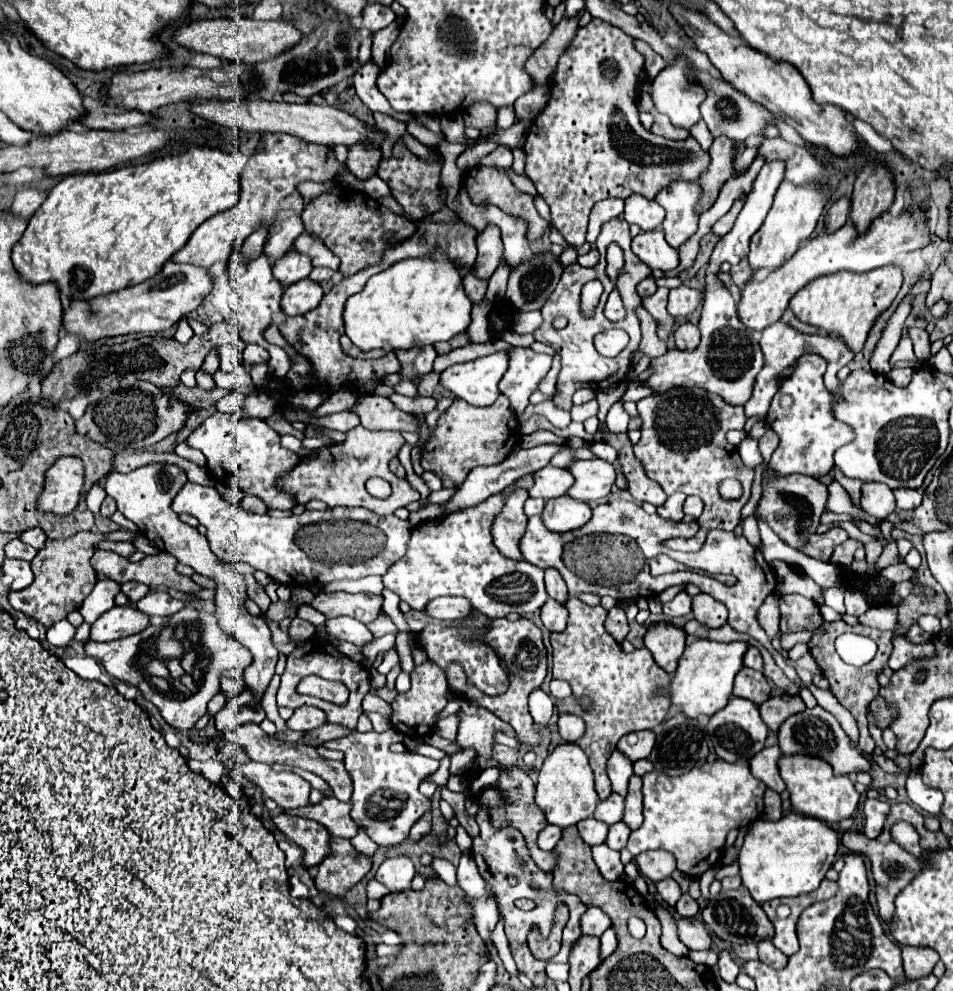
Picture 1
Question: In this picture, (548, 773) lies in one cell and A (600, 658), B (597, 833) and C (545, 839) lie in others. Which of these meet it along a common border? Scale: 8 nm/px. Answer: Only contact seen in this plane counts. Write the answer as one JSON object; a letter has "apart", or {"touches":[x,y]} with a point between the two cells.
{"A":{"touches":[590,769]},"B":{"touches":[583,819]},"C":{"touches":[556,825]}}

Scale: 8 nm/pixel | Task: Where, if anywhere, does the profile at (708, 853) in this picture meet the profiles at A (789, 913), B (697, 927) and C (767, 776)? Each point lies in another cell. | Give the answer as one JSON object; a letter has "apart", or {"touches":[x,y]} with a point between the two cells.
{"A":"apart","B":"apart","C":{"touches":[756,777]}}

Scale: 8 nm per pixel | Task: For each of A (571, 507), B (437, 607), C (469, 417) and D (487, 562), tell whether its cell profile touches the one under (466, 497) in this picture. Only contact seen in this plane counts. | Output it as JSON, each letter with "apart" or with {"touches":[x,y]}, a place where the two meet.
{"A":"apart","B":"apart","C":{"touches":[485,465]},"D":{"touches":[489,496]}}

